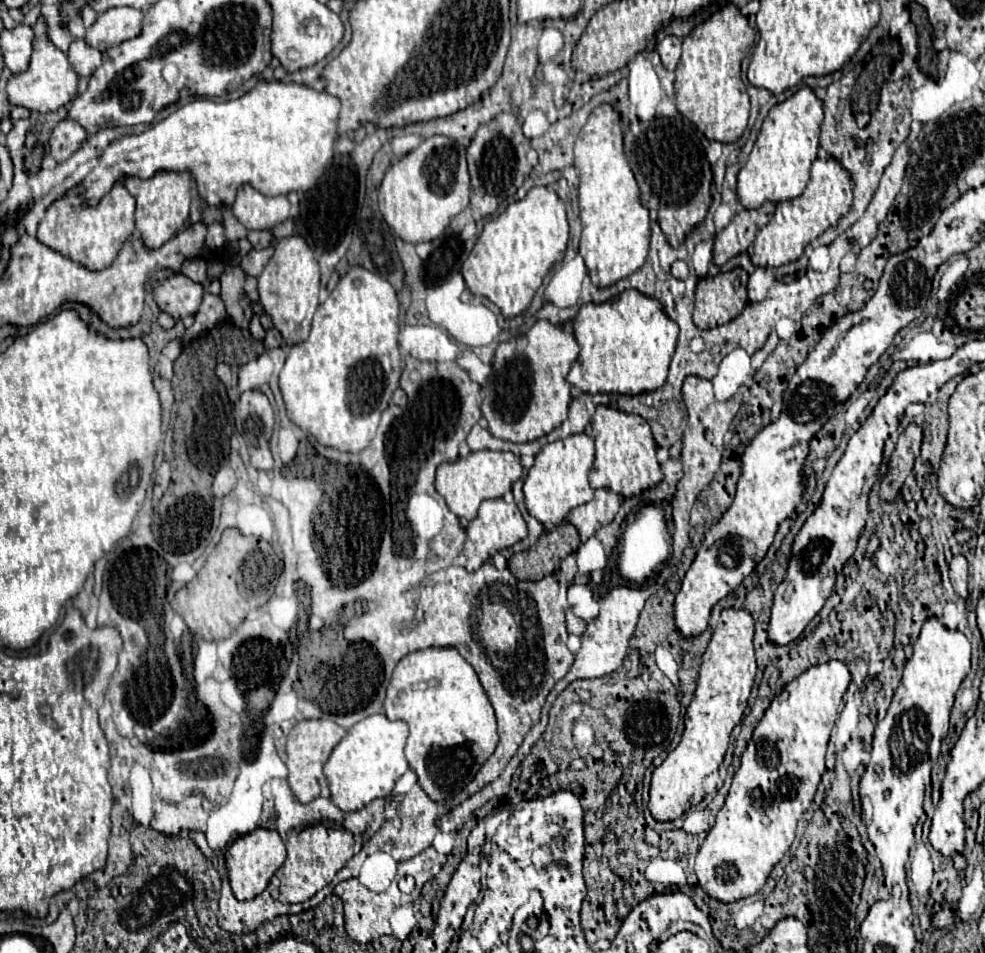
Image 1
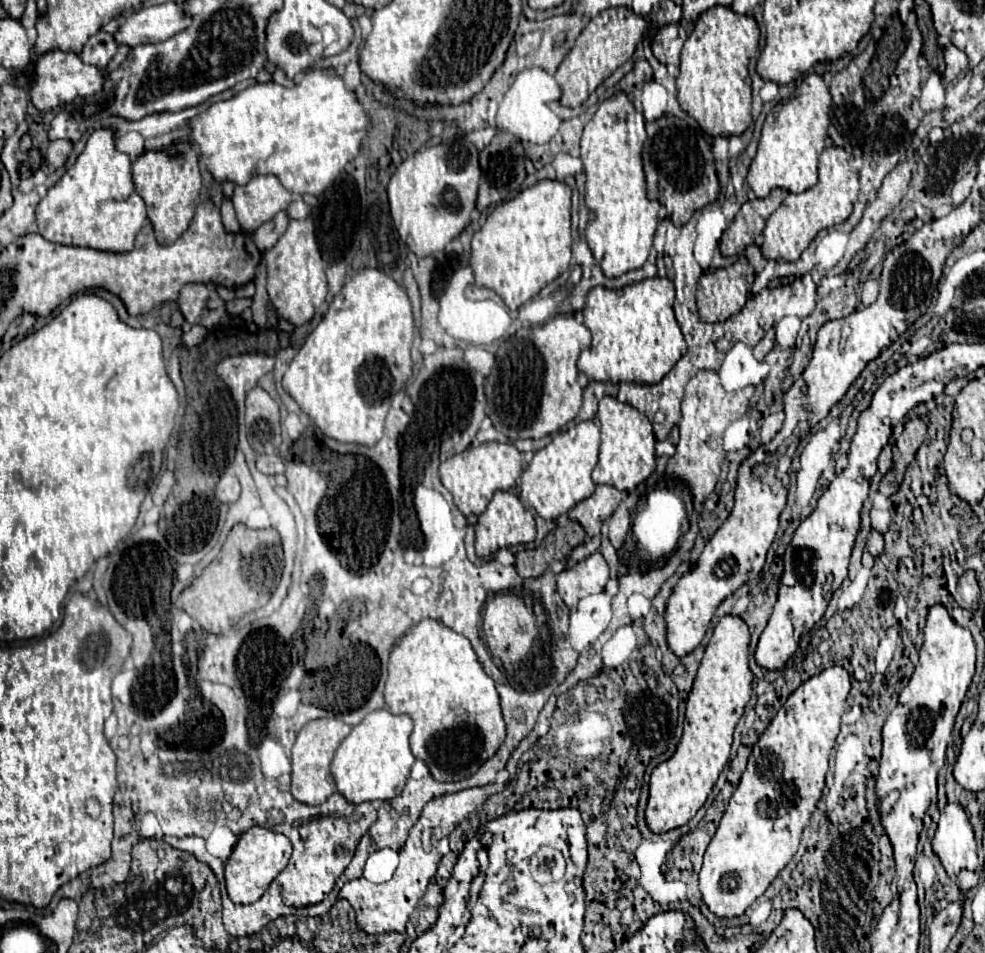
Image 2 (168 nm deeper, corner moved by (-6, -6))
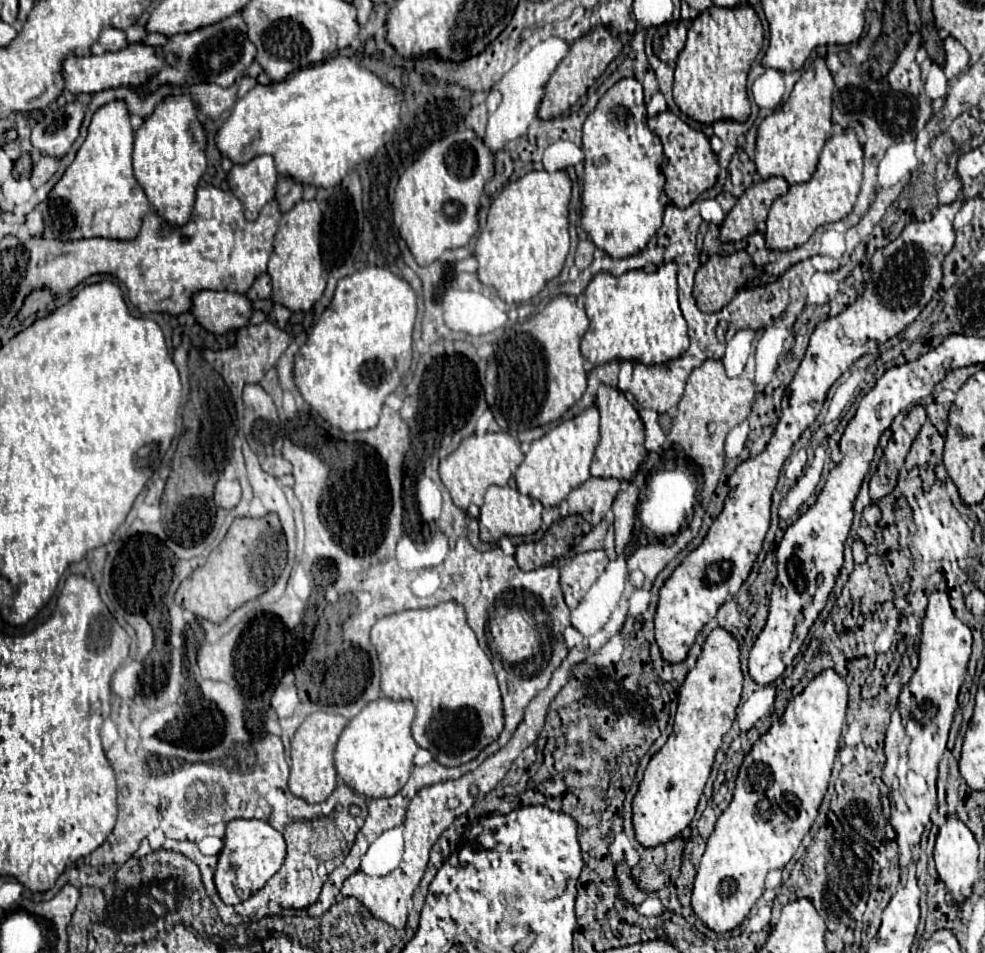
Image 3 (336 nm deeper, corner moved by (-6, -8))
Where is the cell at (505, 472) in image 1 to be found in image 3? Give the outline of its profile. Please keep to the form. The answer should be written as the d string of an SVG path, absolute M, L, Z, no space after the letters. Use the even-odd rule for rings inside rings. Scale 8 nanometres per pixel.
M484 433L462 439L458 449L440 461L440 479L452 495L452 501L462 511L468 505L482 507L484 493L490 485L508 485L514 471L520 467L524 453L520 451L518 441L508 433Z

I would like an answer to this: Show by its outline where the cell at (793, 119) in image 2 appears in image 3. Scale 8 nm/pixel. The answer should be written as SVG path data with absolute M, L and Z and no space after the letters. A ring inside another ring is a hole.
M818 57L794 85L790 99L760 123L754 163L762 181L770 177L784 177L790 185L796 185L796 183L806 183L814 175L818 165L818 155L828 137L832 135L832 121L830 121L832 91L834 91L832 75L826 67L826 61Z

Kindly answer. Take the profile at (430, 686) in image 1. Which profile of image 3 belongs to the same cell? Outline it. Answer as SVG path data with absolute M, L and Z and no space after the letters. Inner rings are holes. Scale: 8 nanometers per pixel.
M440 603L432 609L418 609L418 611L402 611L402 613L396 613L396 615L390 615L390 617L384 617L380 619L374 627L372 627L372 645L376 647L378 651L378 659L380 659L380 667L382 667L382 693L384 697L388 699L410 699L416 707L416 719L412 723L412 737L414 741L422 747L422 749L428 749L432 753L434 759L438 759L438 763L442 763L444 767L458 767L458 765L464 765L472 759L478 757L478 753L488 747L490 743L494 743L498 739L498 735L502 733L504 729L504 717L502 717L502 699L500 699L500 689L498 689L498 681L496 681L496 675L494 675L494 669L492 669L492 663L488 659L488 655L480 649L478 641L476 641L476 635L474 631L468 627L466 623L466 615L464 615L464 609L458 605L458 603Z

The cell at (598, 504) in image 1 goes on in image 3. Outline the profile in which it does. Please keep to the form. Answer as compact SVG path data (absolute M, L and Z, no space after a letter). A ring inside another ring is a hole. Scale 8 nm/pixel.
M590 477L582 487L568 495L568 505L572 515L582 515L592 527L596 527L604 515L610 511L620 483L616 479L596 479Z

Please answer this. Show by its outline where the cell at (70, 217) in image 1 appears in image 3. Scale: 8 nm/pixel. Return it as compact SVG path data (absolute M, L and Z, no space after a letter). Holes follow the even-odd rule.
M114 101L98 109L92 117L88 137L76 153L74 163L66 169L62 179L54 185L48 199L40 203L28 217L26 227L30 235L44 239L122 239L130 241L138 235L150 203L132 173L132 141L130 115L122 101Z

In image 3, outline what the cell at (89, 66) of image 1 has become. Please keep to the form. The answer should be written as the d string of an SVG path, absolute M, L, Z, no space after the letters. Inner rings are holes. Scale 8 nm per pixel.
M108 27L108 29L104 29L100 33L98 41L92 45L92 53L94 55L102 55L102 53L108 53L108 51L120 51L122 47L128 47L124 31Z

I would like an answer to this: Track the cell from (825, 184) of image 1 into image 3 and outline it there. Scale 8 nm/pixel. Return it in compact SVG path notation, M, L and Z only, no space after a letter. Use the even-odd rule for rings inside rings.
M844 129L842 133L830 137L820 153L820 163L816 173L808 183L790 185L788 193L778 197L766 219L766 247L770 251L790 251L802 247L812 233L826 223L834 223L844 219L858 197L862 181L862 147L852 129Z

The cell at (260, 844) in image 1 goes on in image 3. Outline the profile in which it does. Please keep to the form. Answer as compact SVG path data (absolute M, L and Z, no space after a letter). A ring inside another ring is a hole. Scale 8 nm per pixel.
M234 819L226 827L224 847L218 855L214 883L226 905L238 905L260 891L266 881L282 867L286 859L286 843L280 831L262 819Z

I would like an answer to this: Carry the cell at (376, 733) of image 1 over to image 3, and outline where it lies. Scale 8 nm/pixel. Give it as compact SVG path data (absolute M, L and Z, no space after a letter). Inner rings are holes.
M380 697L368 703L342 731L336 751L334 751L334 767L338 777L356 793L378 799L396 795L410 777L414 767L412 759L420 749L410 733L410 725L414 721L414 705L410 701L392 701Z

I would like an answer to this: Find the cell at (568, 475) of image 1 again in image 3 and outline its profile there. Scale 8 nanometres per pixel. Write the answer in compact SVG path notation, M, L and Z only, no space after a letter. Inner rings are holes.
M590 407L582 411L578 417L562 421L554 429L550 429L542 439L530 445L526 459L516 469L516 485L522 495L538 499L546 509L560 505L568 493L580 487L584 481L590 479L590 463L594 459L600 433L598 433L598 409Z

